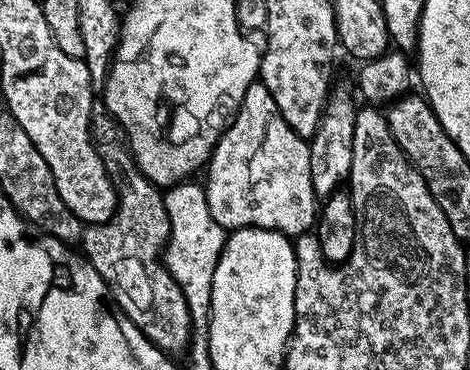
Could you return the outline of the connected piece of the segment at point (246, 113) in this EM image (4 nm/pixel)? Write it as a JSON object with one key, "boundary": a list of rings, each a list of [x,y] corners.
{"boundary":[[[254,81],[247,89],[236,117],[226,127],[209,158],[208,171],[209,180],[204,180],[203,186],[211,217],[215,217],[215,221],[219,221],[219,225],[230,232],[238,231],[241,227],[258,227],[281,231],[290,237],[301,237],[306,234],[308,227],[310,230],[314,226],[319,214],[319,200],[311,185],[309,144],[299,138],[287,121],[283,121],[279,105],[275,105],[271,93],[259,81]]]}

